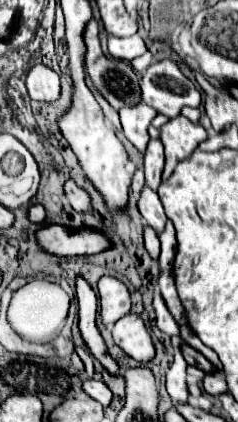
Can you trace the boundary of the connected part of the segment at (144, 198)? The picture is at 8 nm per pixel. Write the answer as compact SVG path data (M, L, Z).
M145 187L141 191L141 199L139 199L139 211L141 215L145 217L147 225L153 227L157 233L161 233L165 229L165 211L163 211L163 205L159 203L159 195L155 191L151 191L149 187Z

